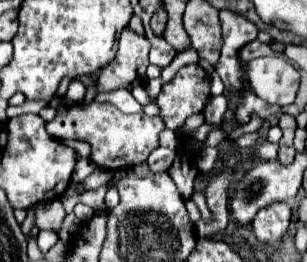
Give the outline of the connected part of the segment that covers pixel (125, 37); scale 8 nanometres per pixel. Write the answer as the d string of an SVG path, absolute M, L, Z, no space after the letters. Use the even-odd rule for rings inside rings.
M125 27L119 37L119 49L115 59L101 69L99 73L99 91L115 91L115 89L133 89L139 71L141 71L141 85L147 81L145 69L149 65L149 49L151 43L145 35L137 35L133 29Z

